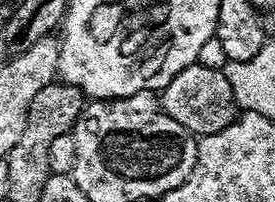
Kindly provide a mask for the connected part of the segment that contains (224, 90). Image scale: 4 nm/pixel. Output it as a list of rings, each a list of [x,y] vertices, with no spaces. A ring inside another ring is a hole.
[[[198,63],[179,70],[179,74],[175,74],[175,78],[171,78],[169,85],[160,93],[159,99],[166,114],[175,118],[175,122],[179,122],[179,126],[183,126],[197,138],[215,134],[219,130],[223,130],[223,126],[231,126],[231,122],[236,120],[239,115],[235,94],[231,90],[231,82],[227,82],[224,71],[220,68],[208,68]]]

